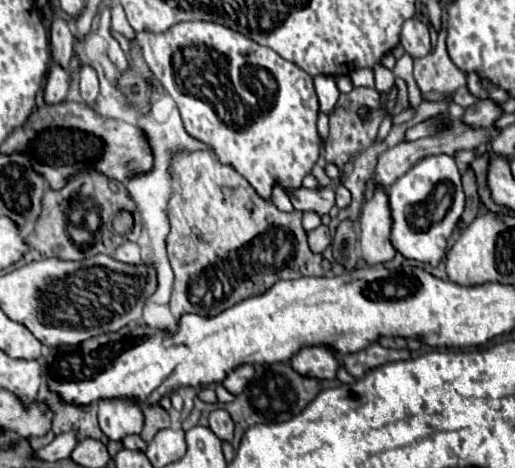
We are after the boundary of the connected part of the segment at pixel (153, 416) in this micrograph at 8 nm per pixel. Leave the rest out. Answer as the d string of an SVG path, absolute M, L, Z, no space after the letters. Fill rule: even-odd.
M154 406L154 408L144 408L142 410L144 414L144 430L142 430L142 440L144 442L150 442L158 430L164 430L164 428L170 428L170 418L168 418L168 412L162 408L162 406Z

